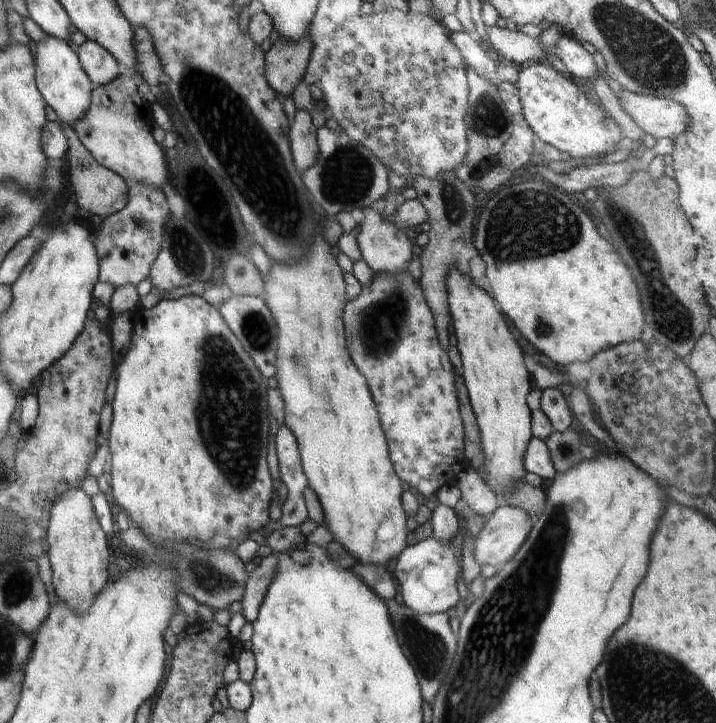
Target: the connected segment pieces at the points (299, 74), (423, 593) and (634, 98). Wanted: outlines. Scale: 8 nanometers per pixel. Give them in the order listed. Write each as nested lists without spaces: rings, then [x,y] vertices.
[[[308,30],[298,42],[273,37],[272,48],[267,55],[267,80],[280,95],[291,96],[304,77],[313,52],[310,36]]]
[[[459,534],[450,543],[440,543],[435,540],[433,536],[426,538],[408,546],[403,553],[397,558],[398,564],[394,566],[394,573],[392,576],[397,584],[399,599],[404,602],[407,608],[414,610],[419,614],[435,614],[435,613],[452,613],[457,604],[461,600],[457,586],[458,576],[462,575],[463,562],[463,537]]]
[[[624,90],[622,96],[617,98],[621,103],[622,109],[632,117],[636,125],[657,140],[668,138],[674,141],[689,128],[689,114],[679,101],[651,95],[638,95]]]

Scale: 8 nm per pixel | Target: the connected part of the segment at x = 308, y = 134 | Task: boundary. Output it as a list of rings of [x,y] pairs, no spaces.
[[[298,109],[291,127],[292,156],[301,174],[316,164],[318,157],[317,129],[308,111]]]

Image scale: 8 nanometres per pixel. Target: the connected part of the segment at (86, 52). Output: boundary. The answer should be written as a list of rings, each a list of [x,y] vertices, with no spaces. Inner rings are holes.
[[[90,38],[79,49],[80,59],[94,84],[109,84],[121,75],[120,62],[110,49]]]

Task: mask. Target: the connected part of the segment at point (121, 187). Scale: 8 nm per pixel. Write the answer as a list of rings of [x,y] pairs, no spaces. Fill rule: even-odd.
[[[58,119],[58,121],[63,125],[65,134],[71,145],[69,160],[73,186],[76,192],[78,192],[78,196],[80,196],[80,204],[82,204],[82,212],[84,212],[85,217],[86,210],[92,210],[96,214],[109,217],[127,208],[128,204],[131,204],[131,186],[128,180],[118,172],[107,168],[106,165],[100,164],[94,157],[94,154],[84,145],[74,126],[64,120]]]

